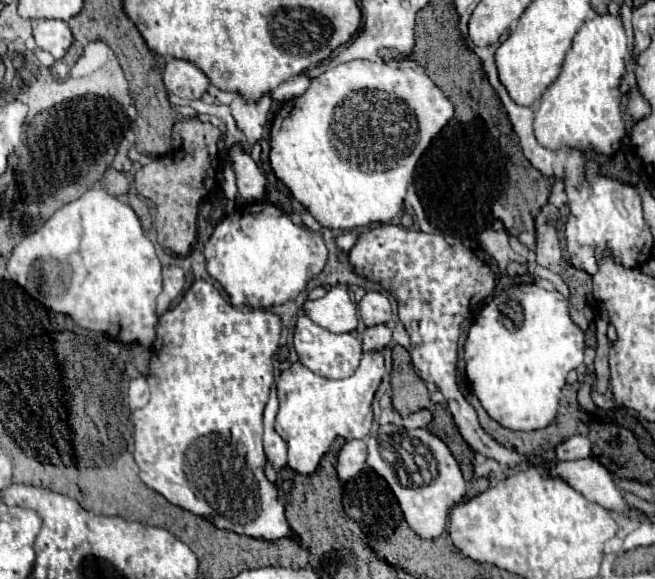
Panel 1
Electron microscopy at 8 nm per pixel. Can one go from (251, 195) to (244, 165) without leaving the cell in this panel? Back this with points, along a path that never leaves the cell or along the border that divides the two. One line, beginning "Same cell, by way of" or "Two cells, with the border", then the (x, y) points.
Same cell, by way of (256, 180)

